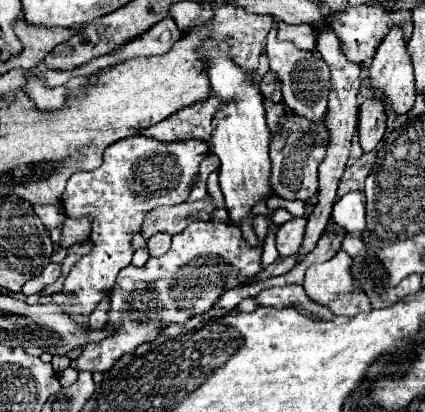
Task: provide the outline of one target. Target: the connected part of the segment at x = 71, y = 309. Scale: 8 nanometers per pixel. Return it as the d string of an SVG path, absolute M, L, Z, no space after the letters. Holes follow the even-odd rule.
M132 135L108 145L98 169L74 173L66 183L62 207L68 217L92 219L90 241L94 243L94 249L76 263L76 269L70 269L64 277L64 289L60 293L44 295L40 303L56 303L64 307L68 317L90 315L112 289L120 269L130 265L130 239L140 232L140 223L146 213L158 205L182 203L190 193L190 183L206 153L208 143L204 141L160 143L144 135ZM72 271L76 271L74 277L80 277L80 281L72 279Z

